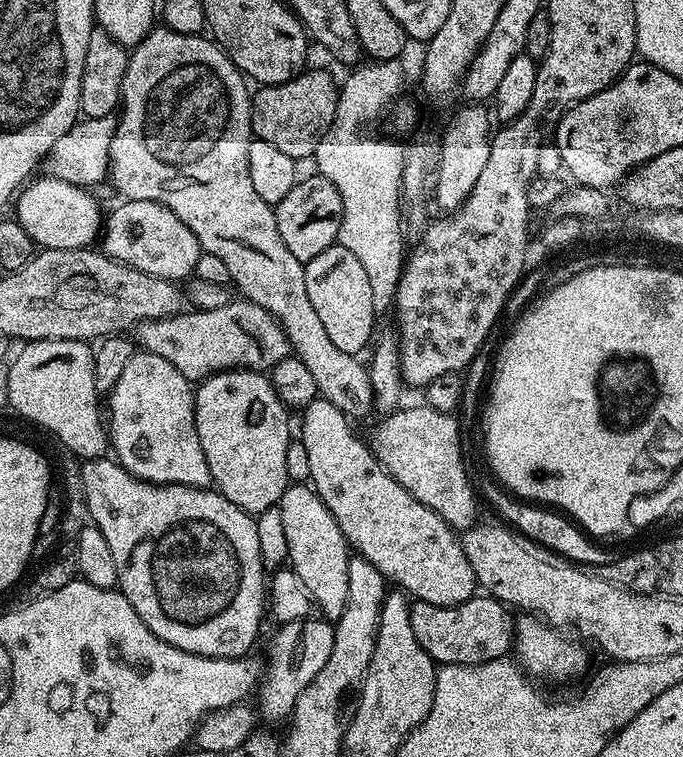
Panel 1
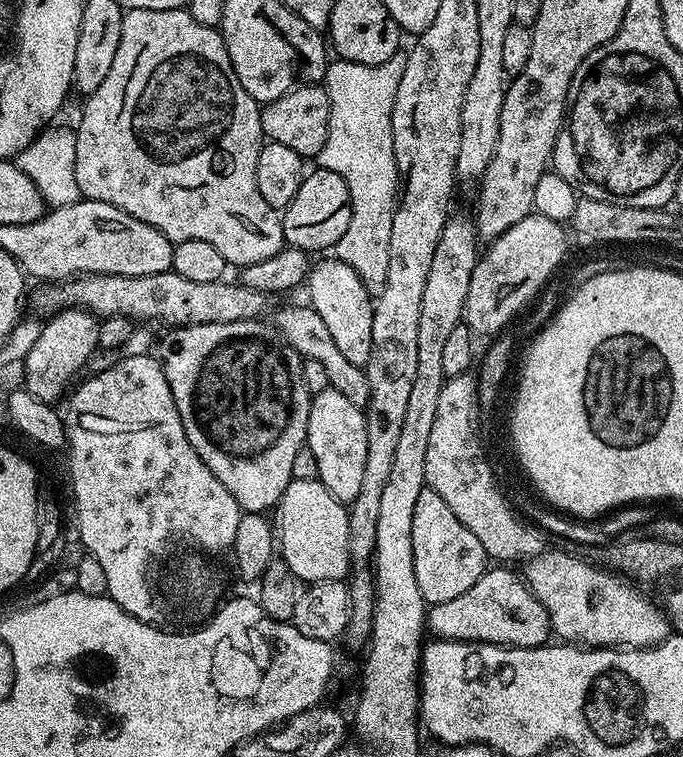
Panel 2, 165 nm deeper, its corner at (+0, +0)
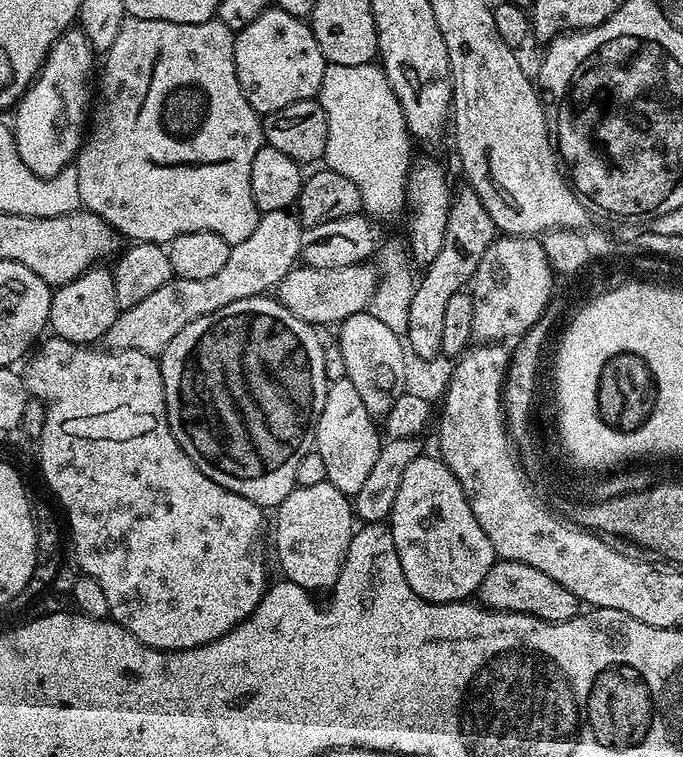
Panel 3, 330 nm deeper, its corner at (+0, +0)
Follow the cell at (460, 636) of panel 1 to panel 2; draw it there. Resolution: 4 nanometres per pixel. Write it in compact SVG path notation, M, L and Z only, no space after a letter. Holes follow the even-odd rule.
M489 567L482 578L478 578L478 582L474 582L474 586L466 590L466 594L451 602L431 605L426 612L427 631L442 640L457 640L467 644L505 644L507 648L538 648L547 645L553 630L546 606L542 606L542 602L538 602L538 598L528 589L527 583L508 568L511 567Z

